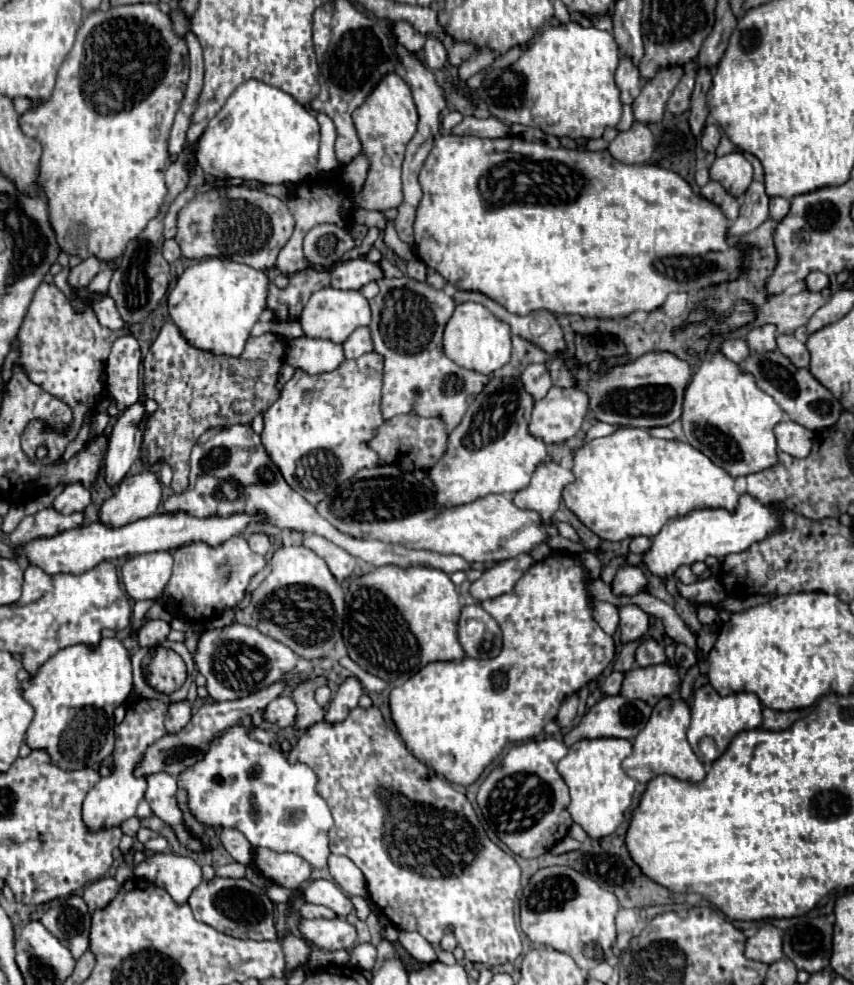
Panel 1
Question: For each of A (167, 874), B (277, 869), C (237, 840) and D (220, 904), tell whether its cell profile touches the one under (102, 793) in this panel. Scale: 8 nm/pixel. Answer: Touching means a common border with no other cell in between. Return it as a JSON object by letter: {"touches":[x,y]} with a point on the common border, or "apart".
{"A":"apart","B":"apart","C":"apart","D":"apart"}

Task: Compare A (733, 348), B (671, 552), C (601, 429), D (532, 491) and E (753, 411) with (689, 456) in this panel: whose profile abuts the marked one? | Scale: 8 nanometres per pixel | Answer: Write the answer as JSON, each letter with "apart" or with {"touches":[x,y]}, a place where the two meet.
{"A":"apart","B":{"touches":[698,508]},"C":{"touches":[600,436]},"D":{"touches":[564,488]},"E":{"touches":[708,457]}}

